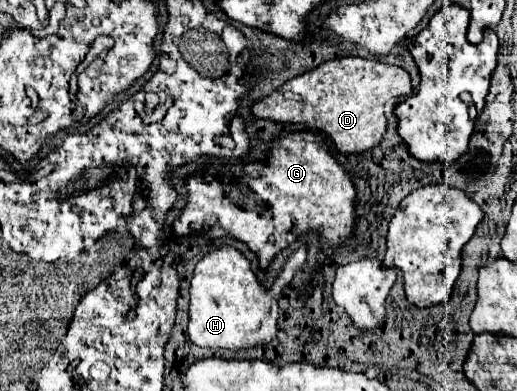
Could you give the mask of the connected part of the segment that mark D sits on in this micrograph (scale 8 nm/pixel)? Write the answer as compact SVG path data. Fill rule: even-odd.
M346 57L326 61L320 67L286 81L270 97L252 105L260 119L276 123L302 123L324 133L340 153L362 153L380 143L386 131L384 103L396 95L410 93L410 75L402 67L374 59ZM408 77L408 79L400 79Z

